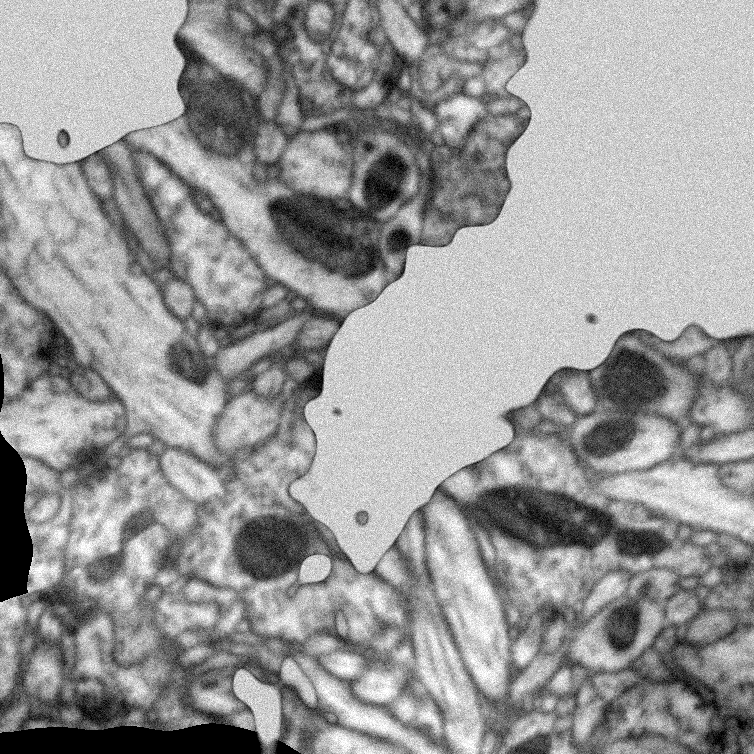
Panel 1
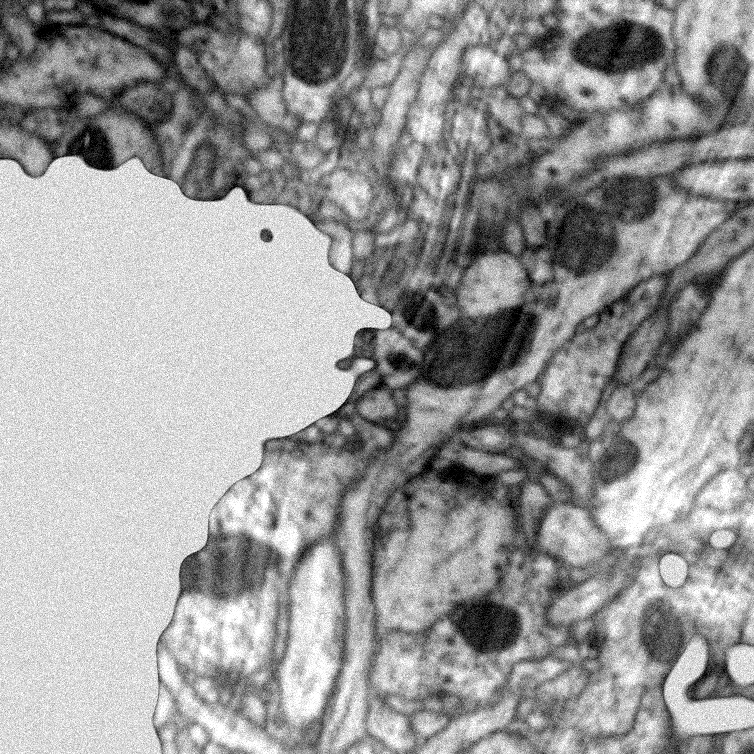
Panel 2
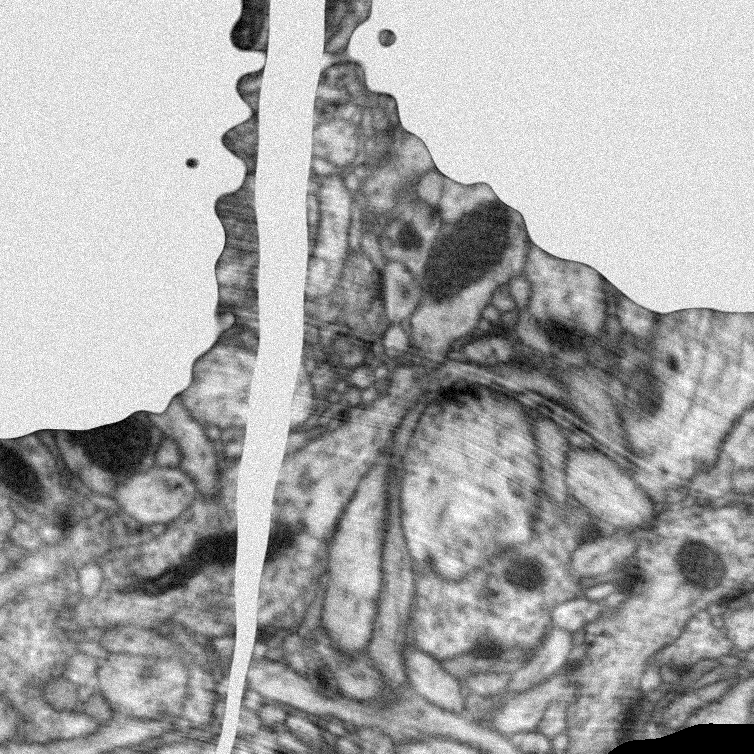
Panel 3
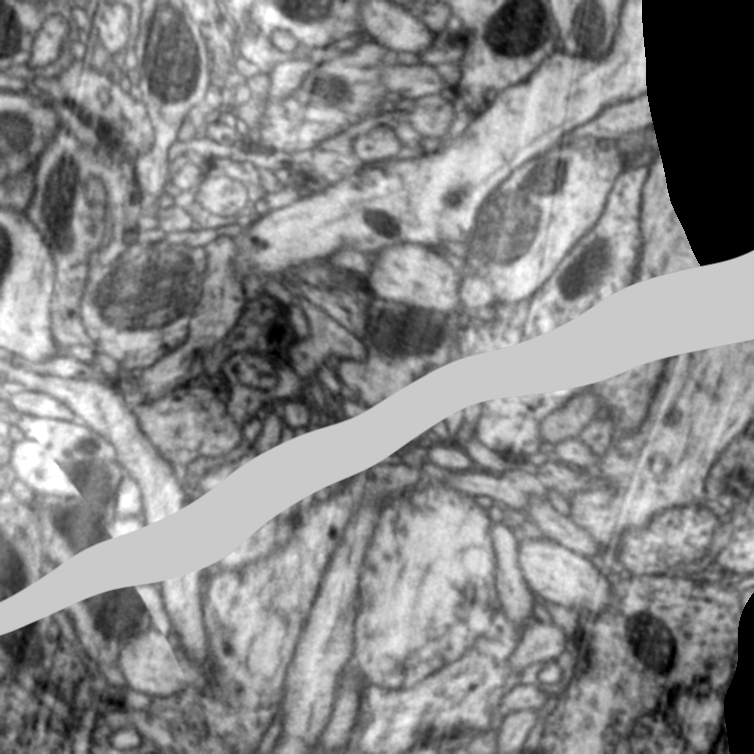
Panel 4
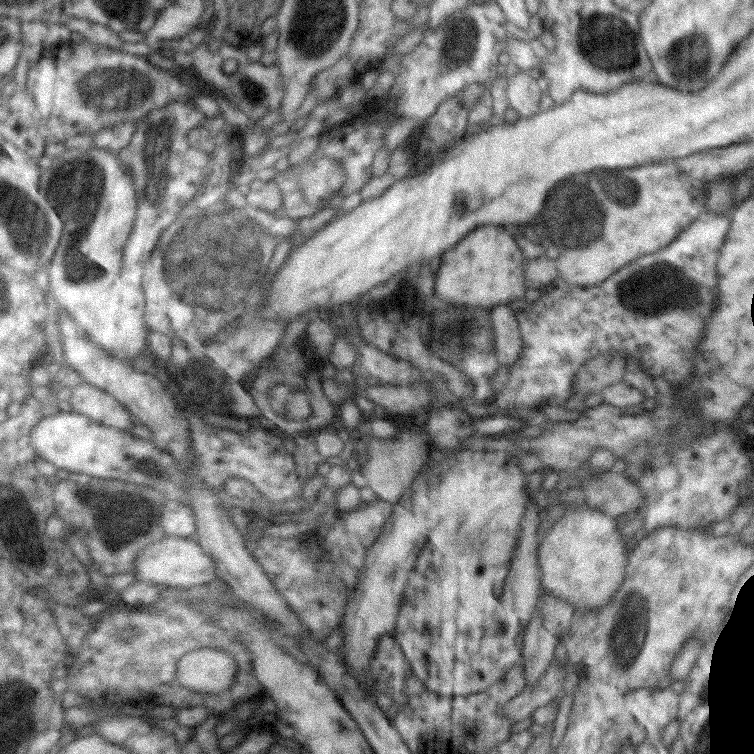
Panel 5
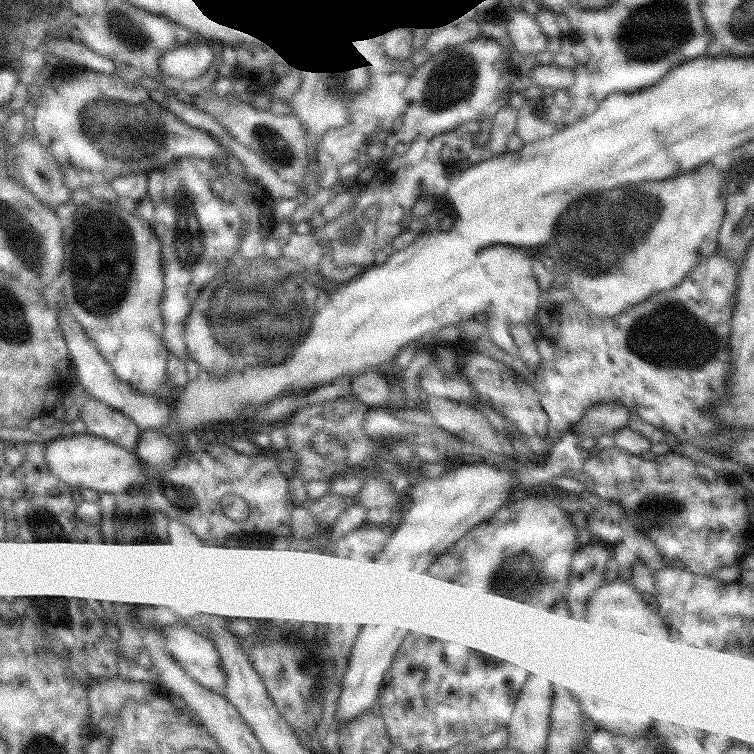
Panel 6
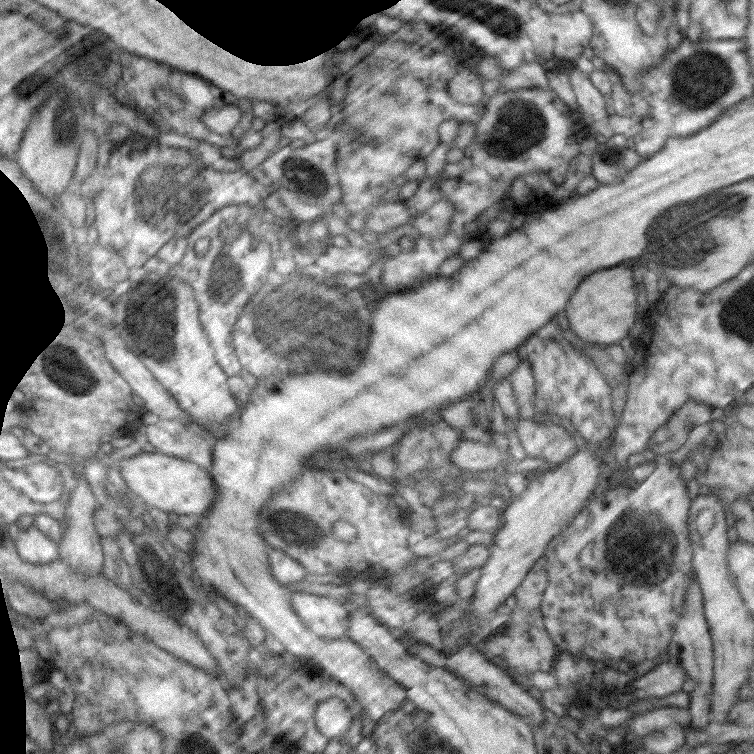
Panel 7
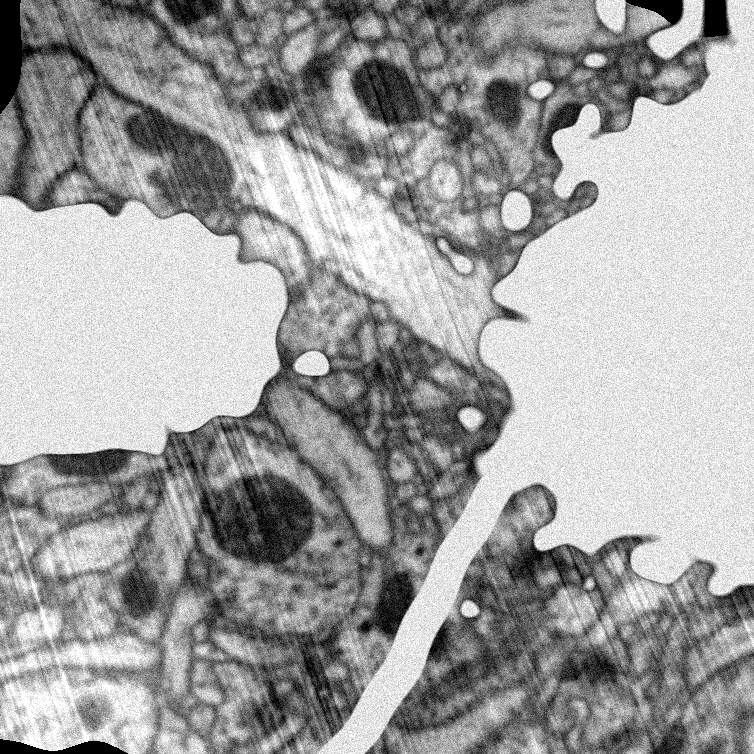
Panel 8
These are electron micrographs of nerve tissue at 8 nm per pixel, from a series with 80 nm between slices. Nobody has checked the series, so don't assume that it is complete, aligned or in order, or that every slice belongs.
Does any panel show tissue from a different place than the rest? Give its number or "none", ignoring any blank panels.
none

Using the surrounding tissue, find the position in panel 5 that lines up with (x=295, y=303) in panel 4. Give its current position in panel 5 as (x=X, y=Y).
(x=343, y=332)

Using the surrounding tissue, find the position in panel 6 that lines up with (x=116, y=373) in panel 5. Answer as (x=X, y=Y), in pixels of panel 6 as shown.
(x=134, y=397)

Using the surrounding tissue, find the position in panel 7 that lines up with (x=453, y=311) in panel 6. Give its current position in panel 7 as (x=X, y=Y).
(x=529, y=315)

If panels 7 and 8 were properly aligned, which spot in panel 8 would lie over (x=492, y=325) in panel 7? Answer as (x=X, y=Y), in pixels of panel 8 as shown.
(x=390, y=275)

